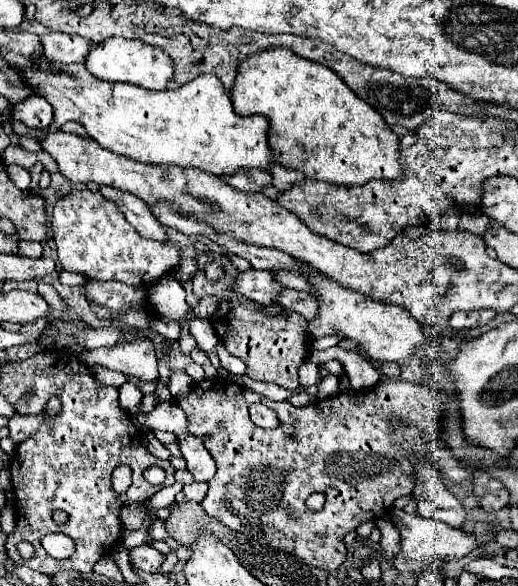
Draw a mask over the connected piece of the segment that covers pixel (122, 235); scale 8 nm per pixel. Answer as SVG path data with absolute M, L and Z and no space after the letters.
M72 191L60 197L54 203L50 225L60 265L68 271L84 275L86 279L120 281L144 287L172 271L180 261L180 249L176 243L166 241L166 245L158 245L158 241L138 237L138 231L128 225L120 207L106 199L100 191Z

